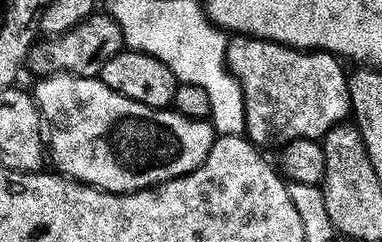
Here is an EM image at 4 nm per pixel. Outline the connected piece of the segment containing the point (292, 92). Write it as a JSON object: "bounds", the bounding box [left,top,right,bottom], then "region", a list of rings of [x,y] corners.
{"bounds":[225,34,339,146],"region":[[[237,34],[228,41],[225,63],[241,83],[245,95],[244,135],[254,144],[284,146],[290,140],[317,140],[339,123],[329,85],[329,68],[339,64],[338,57]]]}

